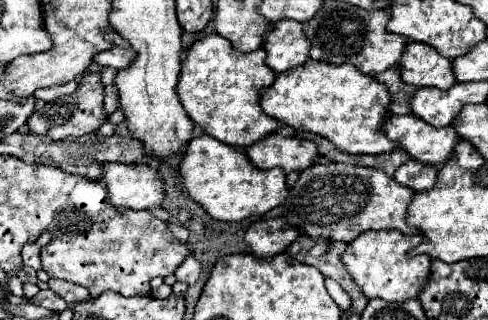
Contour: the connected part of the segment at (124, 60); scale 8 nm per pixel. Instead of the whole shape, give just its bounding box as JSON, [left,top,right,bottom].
[94,32,134,70]

